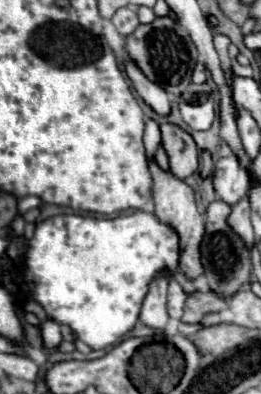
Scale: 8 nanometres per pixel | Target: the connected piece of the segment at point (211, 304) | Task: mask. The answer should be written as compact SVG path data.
M198 291L194 295L188 295L186 305L184 305L182 321L184 323L198 323L206 313L220 311L220 309L226 309L226 307L228 307L228 299L218 297L212 291L206 291L206 293Z

